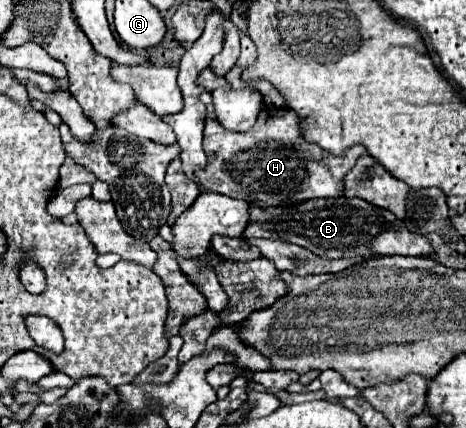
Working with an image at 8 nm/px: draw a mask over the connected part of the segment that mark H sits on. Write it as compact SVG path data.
M210 92L202 94L200 100L208 108L204 128L204 152L208 164L204 170L196 172L200 184L210 192L248 200L260 208L296 206L310 198L342 196L344 174L366 150L362 144L354 144L350 150L336 156L322 150L318 144L306 142L302 138L298 114L288 108L266 108L250 130L232 132L218 122Z

